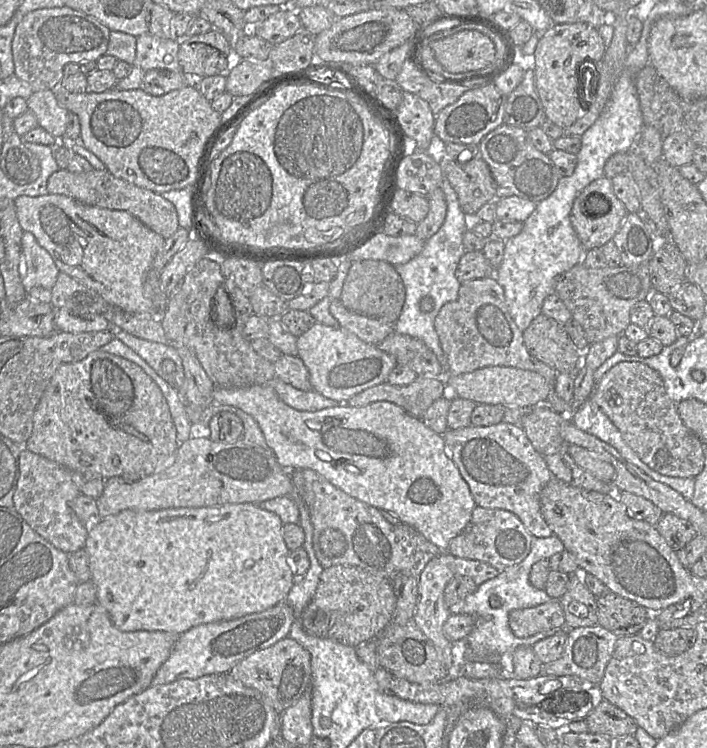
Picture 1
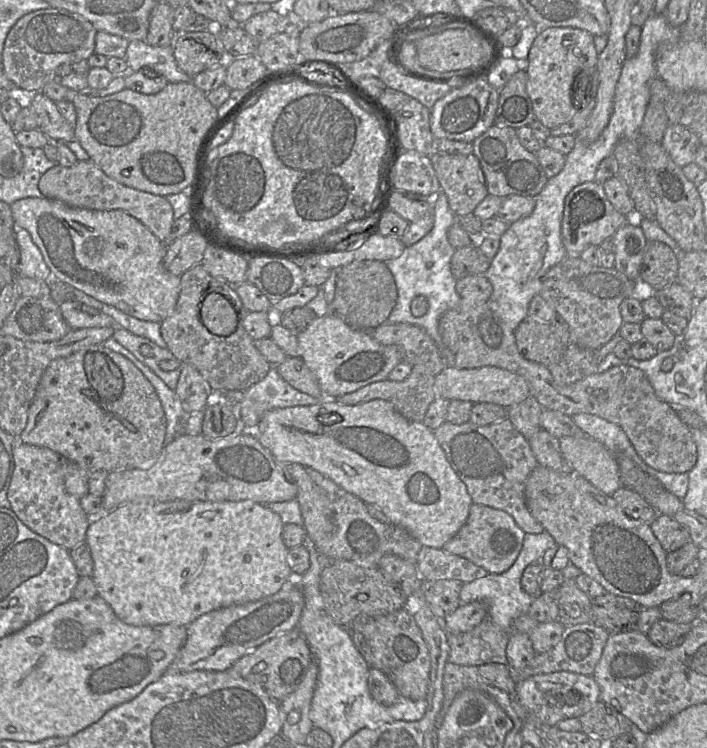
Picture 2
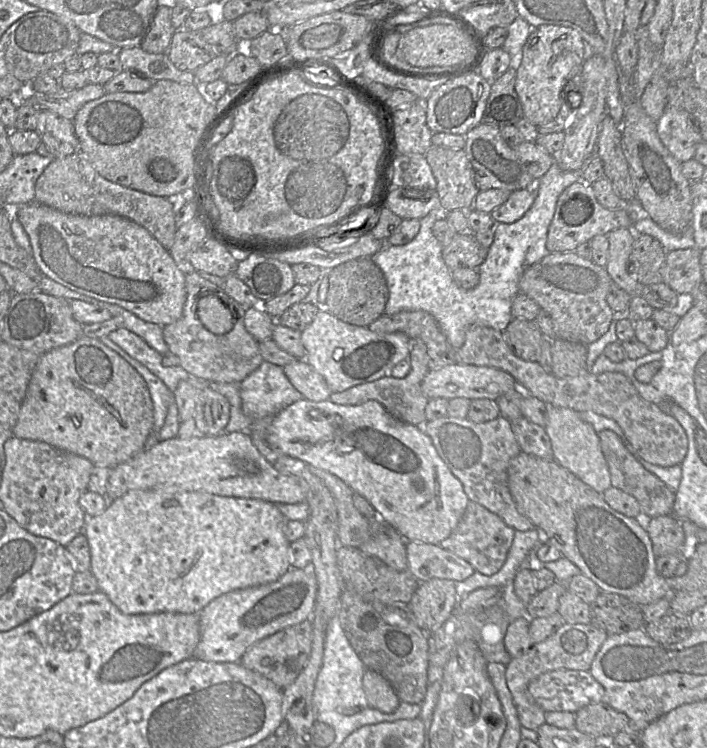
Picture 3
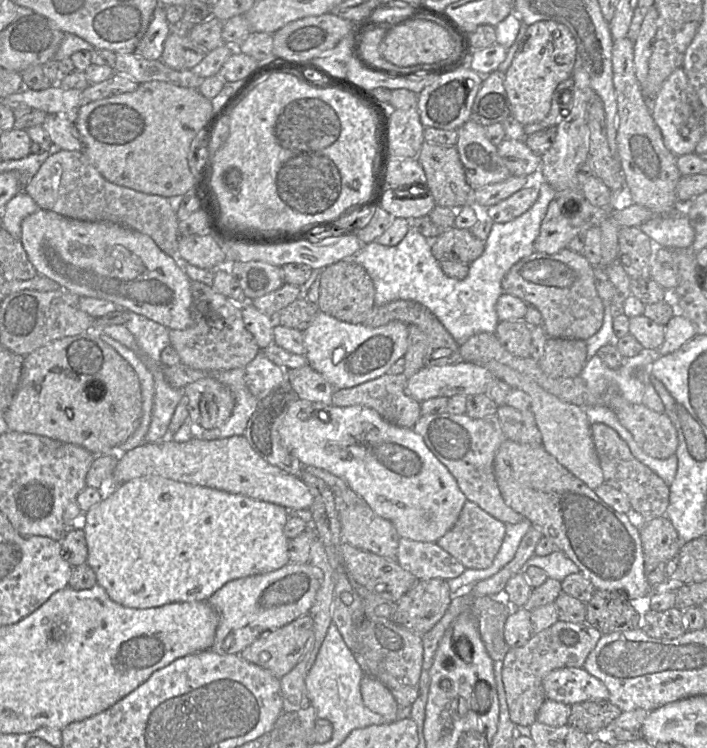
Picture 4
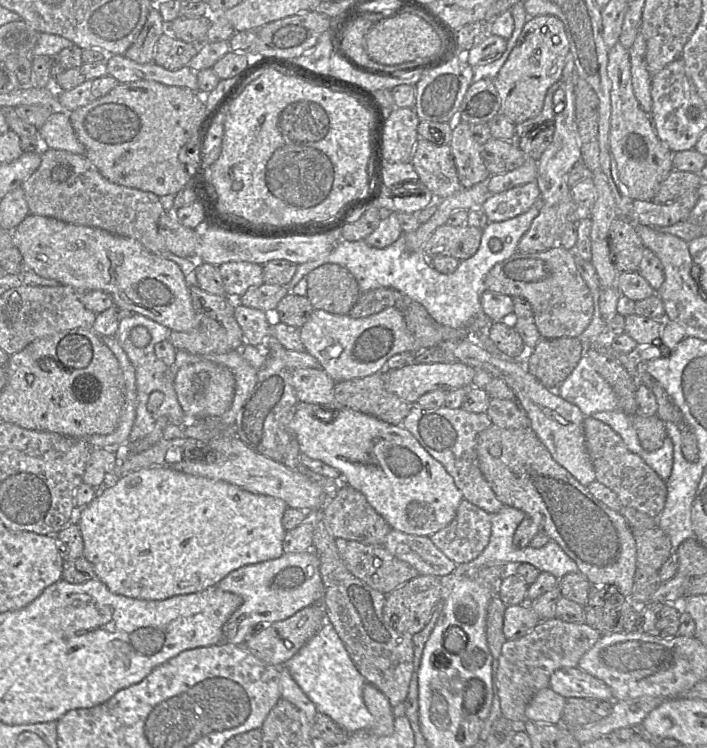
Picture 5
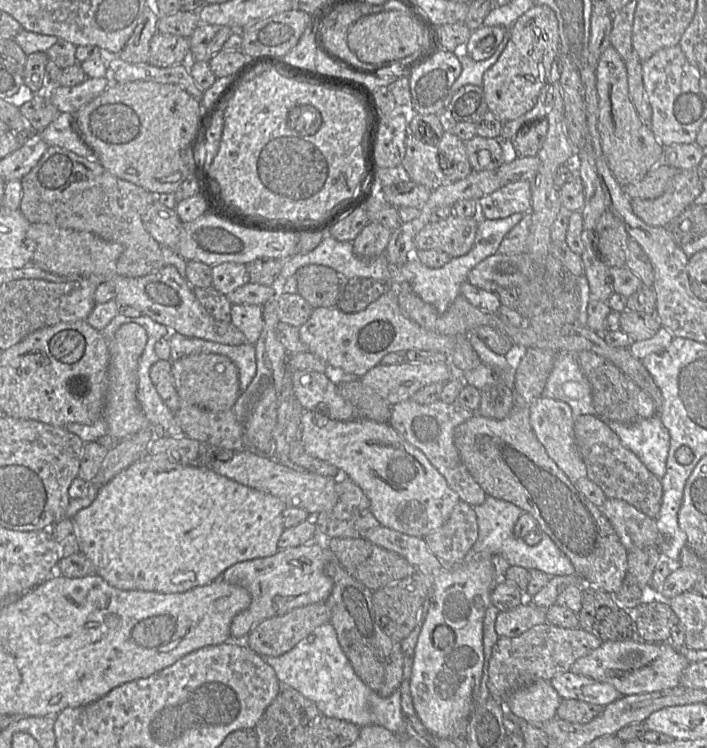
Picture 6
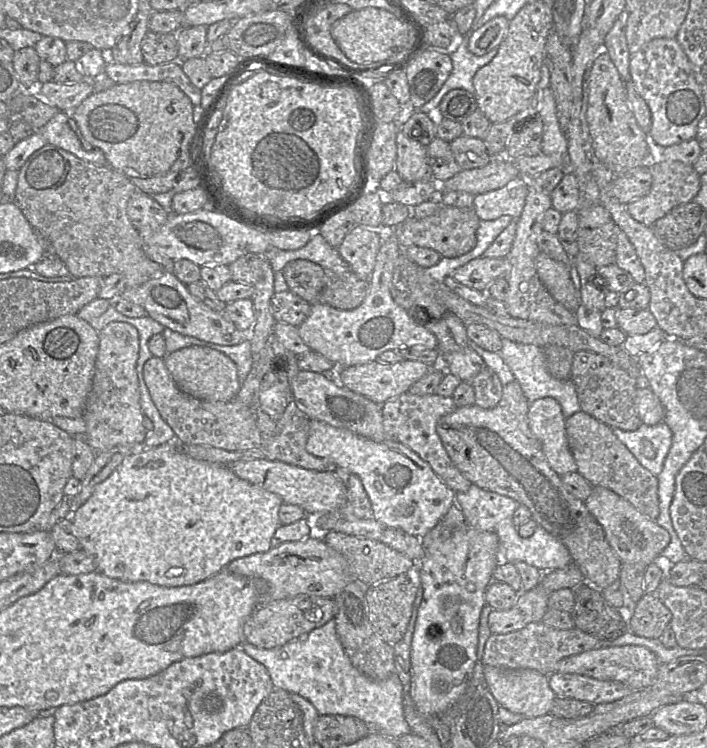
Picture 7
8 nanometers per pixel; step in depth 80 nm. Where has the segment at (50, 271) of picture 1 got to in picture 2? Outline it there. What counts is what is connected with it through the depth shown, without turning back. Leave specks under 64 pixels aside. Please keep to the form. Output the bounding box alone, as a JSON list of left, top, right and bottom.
[14,223,51,281]

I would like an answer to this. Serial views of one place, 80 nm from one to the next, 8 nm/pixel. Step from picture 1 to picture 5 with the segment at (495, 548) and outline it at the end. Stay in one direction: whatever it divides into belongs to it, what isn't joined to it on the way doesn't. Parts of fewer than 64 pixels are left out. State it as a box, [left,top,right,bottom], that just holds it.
[429,499,491,566]

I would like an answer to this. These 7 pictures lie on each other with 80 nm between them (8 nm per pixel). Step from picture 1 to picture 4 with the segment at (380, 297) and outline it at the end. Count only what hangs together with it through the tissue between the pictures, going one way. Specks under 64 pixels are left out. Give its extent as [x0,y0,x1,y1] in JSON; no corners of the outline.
[319,258,375,324]

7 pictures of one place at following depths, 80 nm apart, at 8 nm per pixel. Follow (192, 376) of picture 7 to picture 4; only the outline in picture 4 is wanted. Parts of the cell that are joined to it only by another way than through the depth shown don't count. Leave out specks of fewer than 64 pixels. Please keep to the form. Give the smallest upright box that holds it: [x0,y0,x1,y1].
[182,378,234,429]

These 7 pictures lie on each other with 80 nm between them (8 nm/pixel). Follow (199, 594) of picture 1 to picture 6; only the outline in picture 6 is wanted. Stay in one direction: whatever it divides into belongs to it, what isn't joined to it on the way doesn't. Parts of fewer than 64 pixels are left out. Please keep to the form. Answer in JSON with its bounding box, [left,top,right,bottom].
[71,453,286,594]

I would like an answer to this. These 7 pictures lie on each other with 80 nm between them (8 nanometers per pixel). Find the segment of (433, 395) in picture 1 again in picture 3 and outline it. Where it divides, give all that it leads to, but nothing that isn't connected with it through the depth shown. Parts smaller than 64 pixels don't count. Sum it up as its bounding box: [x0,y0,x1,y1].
[329,338,430,427]

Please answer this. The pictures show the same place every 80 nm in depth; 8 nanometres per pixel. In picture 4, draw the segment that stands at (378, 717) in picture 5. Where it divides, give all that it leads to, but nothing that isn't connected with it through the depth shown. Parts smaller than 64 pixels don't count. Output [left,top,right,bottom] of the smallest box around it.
[361,675,399,720]

